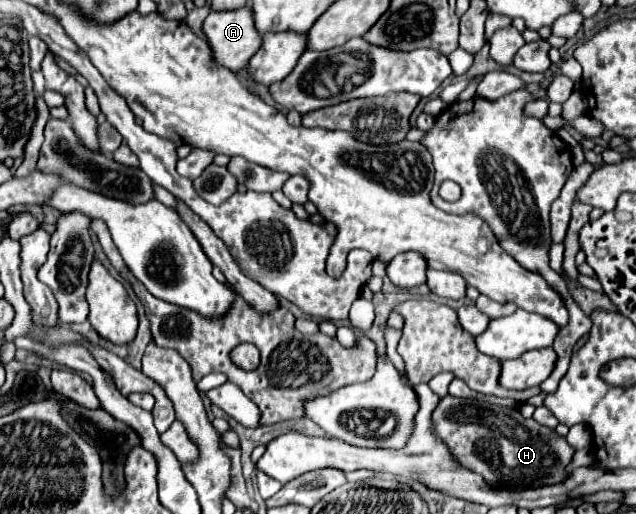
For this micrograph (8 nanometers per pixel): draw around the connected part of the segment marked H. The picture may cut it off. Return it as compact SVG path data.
M451 395L443 397L435 409L433 431L449 445L463 467L509 491L563 483L569 477L567 465L575 453L565 437L557 437L553 429L539 425L535 419L525 419L519 409Z

